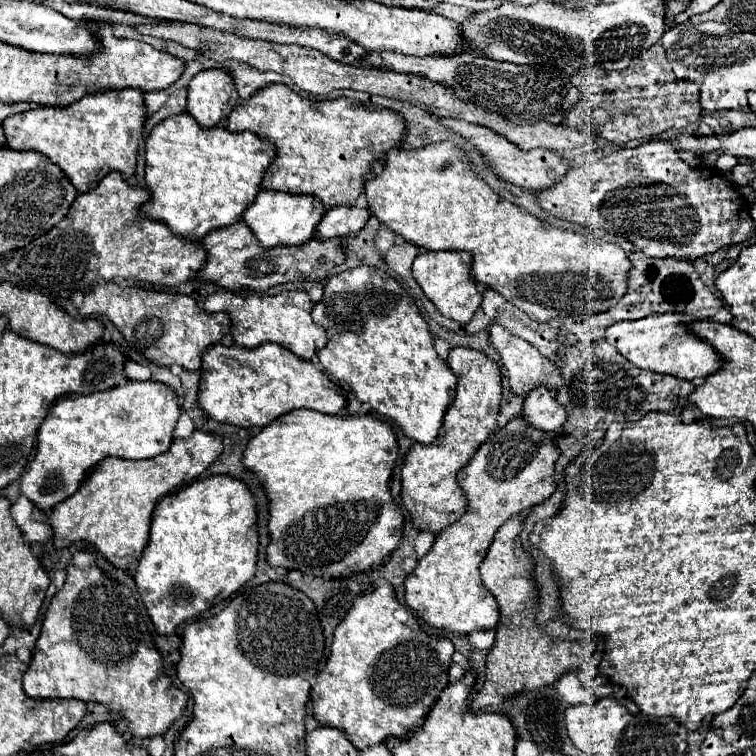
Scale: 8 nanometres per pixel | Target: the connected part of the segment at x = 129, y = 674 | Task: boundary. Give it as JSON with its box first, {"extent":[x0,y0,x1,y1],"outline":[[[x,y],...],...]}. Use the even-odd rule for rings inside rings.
{"extent":[23,552,187,740],"outline":[[[89,552],[73,554],[67,566],[63,588],[51,598],[41,626],[41,634],[33,648],[33,658],[23,674],[23,692],[29,698],[73,698],[81,702],[105,704],[127,720],[127,730],[133,738],[145,740],[163,736],[169,726],[183,714],[187,694],[171,684],[163,672],[163,660],[149,636],[149,616],[137,590],[107,578],[95,564]]]}

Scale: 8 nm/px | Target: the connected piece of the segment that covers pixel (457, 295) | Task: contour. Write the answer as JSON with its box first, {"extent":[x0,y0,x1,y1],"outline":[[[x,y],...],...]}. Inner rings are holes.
{"extent":[413,252,481,324],"outline":[[[423,252],[413,262],[413,278],[437,310],[459,324],[467,324],[481,306],[481,294],[477,292],[477,284],[471,278],[469,252]]]}

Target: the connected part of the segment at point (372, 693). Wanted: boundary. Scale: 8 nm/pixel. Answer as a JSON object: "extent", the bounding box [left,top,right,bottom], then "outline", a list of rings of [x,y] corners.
{"extent":[313,580,453,750],"outline":[[[385,580],[373,592],[357,596],[347,616],[337,624],[331,654],[313,686],[313,718],[321,726],[343,730],[357,750],[381,744],[389,736],[405,738],[423,726],[441,690],[449,684],[447,672],[453,650],[449,640],[429,636],[419,626],[415,616],[391,596],[391,584]]]}

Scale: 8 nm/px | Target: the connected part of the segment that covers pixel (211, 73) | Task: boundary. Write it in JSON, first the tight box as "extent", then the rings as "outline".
{"extent":[187,70,239,128],"outline":[[[201,70],[187,88],[187,114],[195,118],[201,128],[215,128],[225,124],[239,96],[231,76],[225,70]]]}

